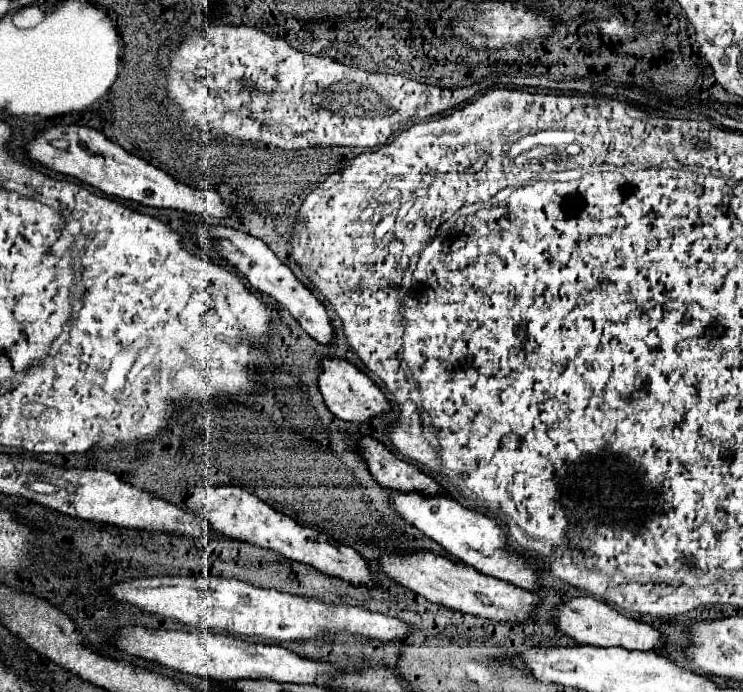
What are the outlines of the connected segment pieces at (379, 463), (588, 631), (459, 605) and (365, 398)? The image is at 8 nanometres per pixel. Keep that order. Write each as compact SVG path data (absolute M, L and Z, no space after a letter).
M361 437L359 447L373 479L379 485L401 493L423 493L427 497L447 495L447 491L433 477L419 471L415 465L397 459L385 445L375 441L373 437Z
M573 597L567 603L561 603L555 609L555 623L557 629L565 635L573 637L581 645L597 645L597 647L623 647L623 649L637 649L637 651L659 651L665 649L667 639L665 635L649 623L625 617L623 613L615 611L603 601L593 597Z
M413 553L413 555L385 555L379 559L381 571L385 571L391 579L399 581L407 589L415 591L417 595L425 597L427 601L453 609L453 611L463 611L469 615L485 617L491 621L507 621L507 623L525 623L527 619L535 617L535 607L541 603L541 599L535 593L529 593L525 589L517 589L515 585L509 585L505 581L487 577L471 569L469 565L463 563L451 563L445 557L437 557L433 553Z
M321 359L319 389L323 393L323 399L329 411L343 421L369 423L371 419L381 417L391 411L391 403L381 393L381 389L363 371L359 371L355 365L351 365L345 359Z

